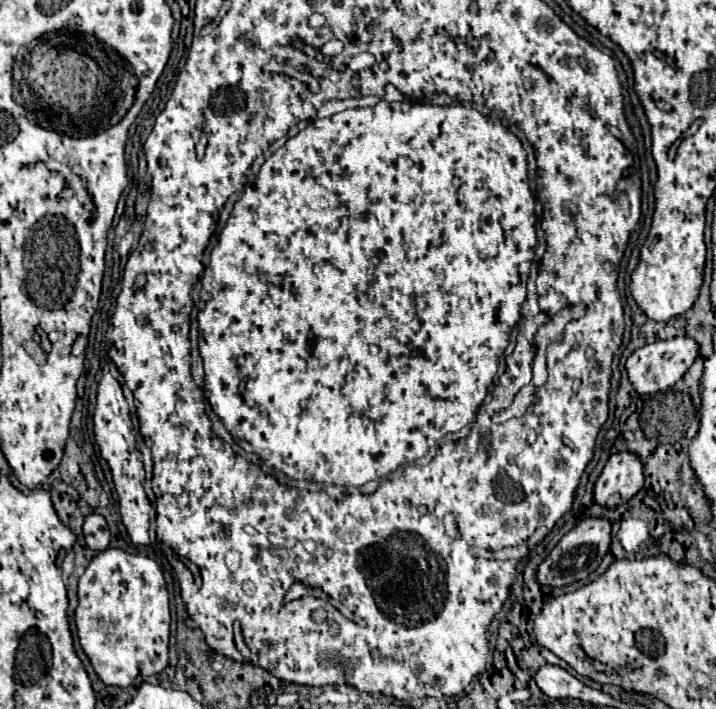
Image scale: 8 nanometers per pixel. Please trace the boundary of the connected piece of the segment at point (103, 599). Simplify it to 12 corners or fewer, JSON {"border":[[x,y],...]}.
{"border":[[108,548],[78,580],[80,646],[106,686],[168,666],[158,564]]}

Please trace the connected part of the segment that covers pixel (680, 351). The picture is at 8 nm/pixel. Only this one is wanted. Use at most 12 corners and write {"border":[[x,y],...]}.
{"border":[[690,336],[638,348],[626,362],[638,394],[664,392],[694,364]]}

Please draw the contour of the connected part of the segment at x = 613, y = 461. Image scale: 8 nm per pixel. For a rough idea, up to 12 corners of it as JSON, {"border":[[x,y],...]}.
{"border":[[636,452],[610,456],[594,484],[594,502],[628,502],[644,486]]}

